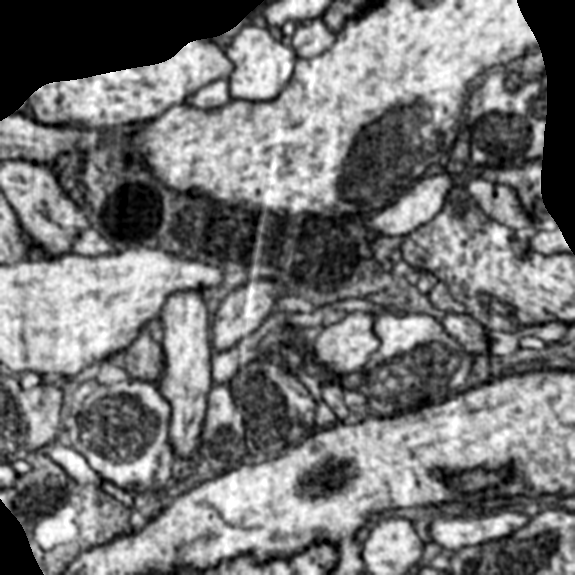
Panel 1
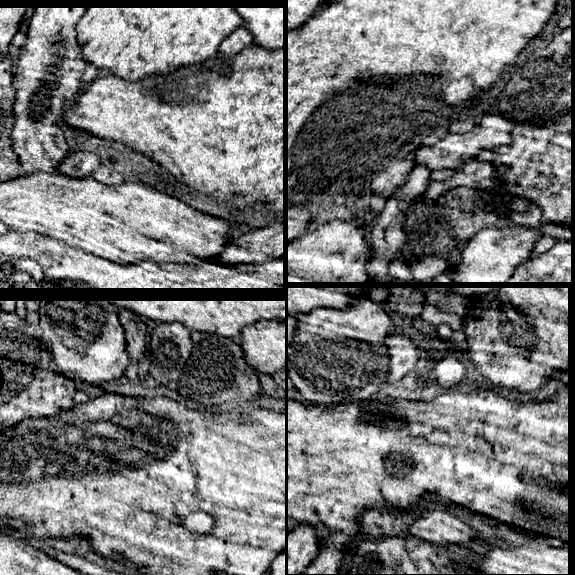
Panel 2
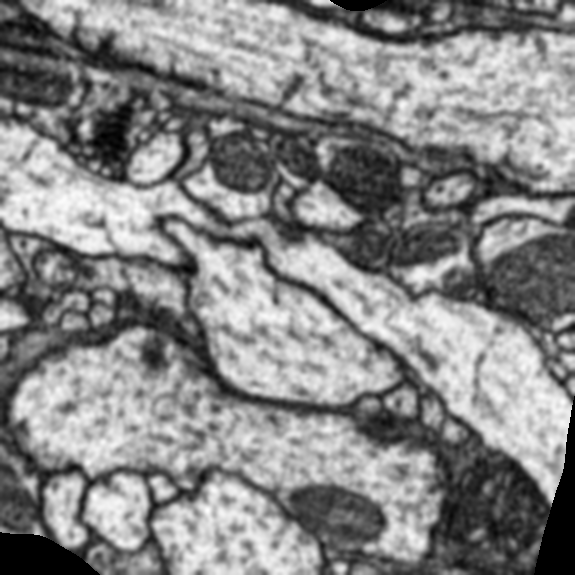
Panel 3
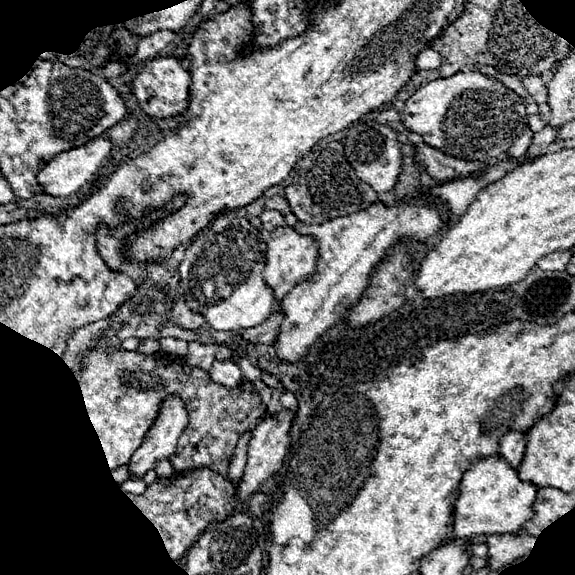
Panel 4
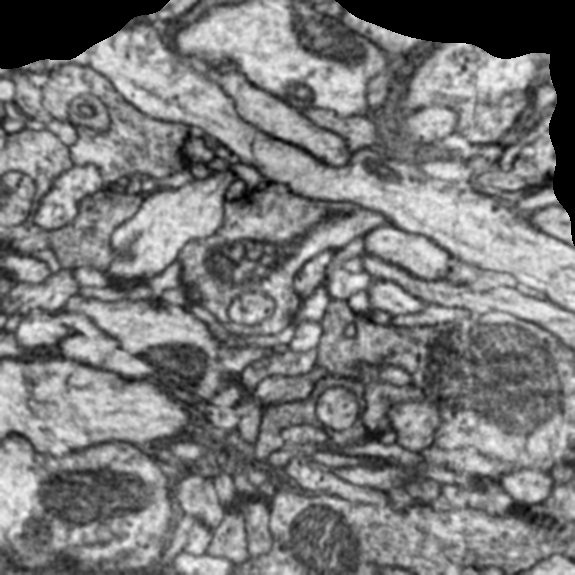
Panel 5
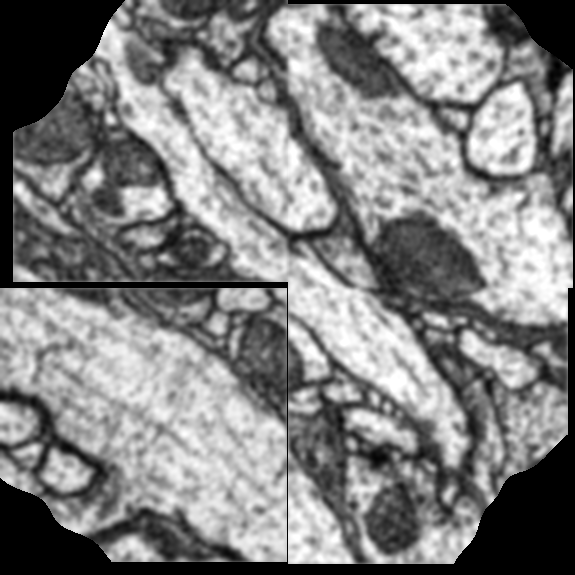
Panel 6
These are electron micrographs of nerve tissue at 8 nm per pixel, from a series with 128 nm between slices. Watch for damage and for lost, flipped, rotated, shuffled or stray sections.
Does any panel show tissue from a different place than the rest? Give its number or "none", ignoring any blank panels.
5

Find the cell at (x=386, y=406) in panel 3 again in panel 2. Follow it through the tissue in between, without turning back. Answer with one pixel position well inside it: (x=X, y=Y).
(x=78, y=164)

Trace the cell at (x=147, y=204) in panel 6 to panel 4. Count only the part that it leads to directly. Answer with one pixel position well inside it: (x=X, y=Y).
(x=469, y=114)

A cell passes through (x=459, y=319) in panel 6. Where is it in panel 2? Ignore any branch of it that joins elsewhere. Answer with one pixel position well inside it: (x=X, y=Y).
(x=388, y=182)

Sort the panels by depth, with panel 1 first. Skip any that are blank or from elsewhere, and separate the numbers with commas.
1, 4, 2, 6, 3

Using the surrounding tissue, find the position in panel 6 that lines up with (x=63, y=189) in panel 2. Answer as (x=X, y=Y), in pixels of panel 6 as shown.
(x=221, y=68)

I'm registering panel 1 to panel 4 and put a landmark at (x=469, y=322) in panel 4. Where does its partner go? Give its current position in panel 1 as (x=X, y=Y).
(x=208, y=223)

